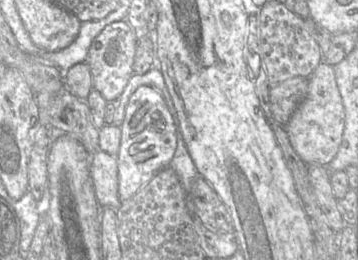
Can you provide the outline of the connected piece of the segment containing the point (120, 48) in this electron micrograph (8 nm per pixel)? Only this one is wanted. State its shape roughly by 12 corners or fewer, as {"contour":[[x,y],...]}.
{"contour":[[126,20],[106,26],[86,63],[93,89],[115,102],[138,41]]}

